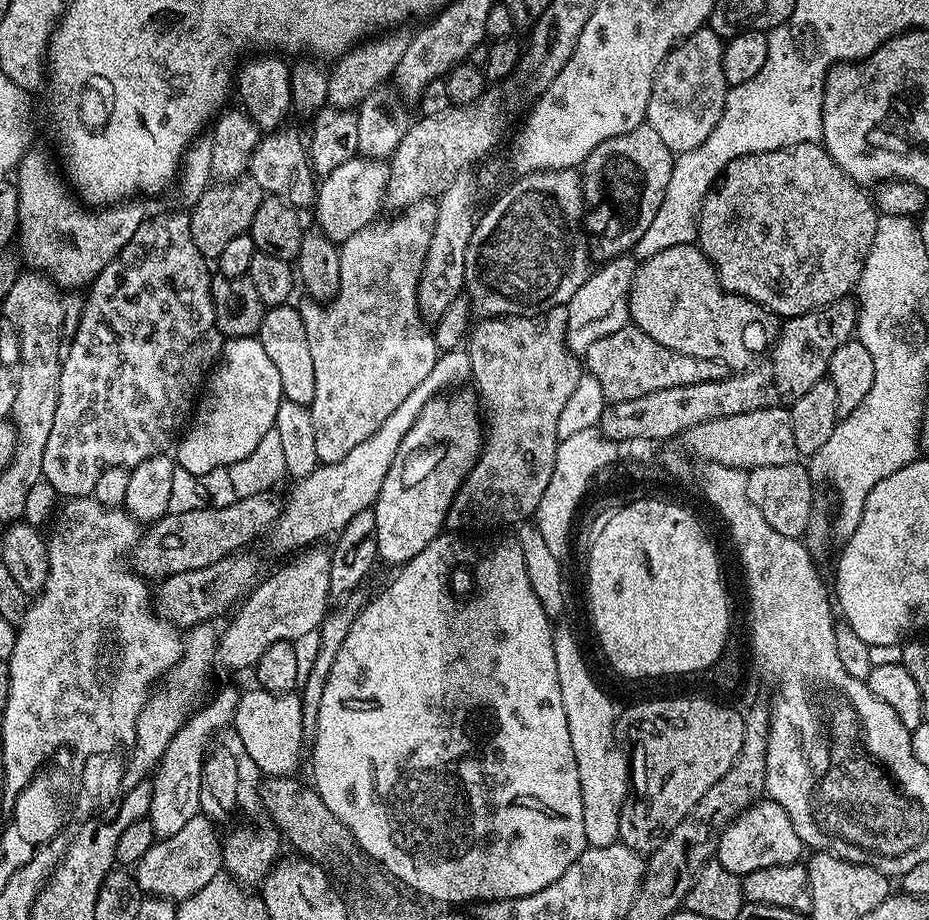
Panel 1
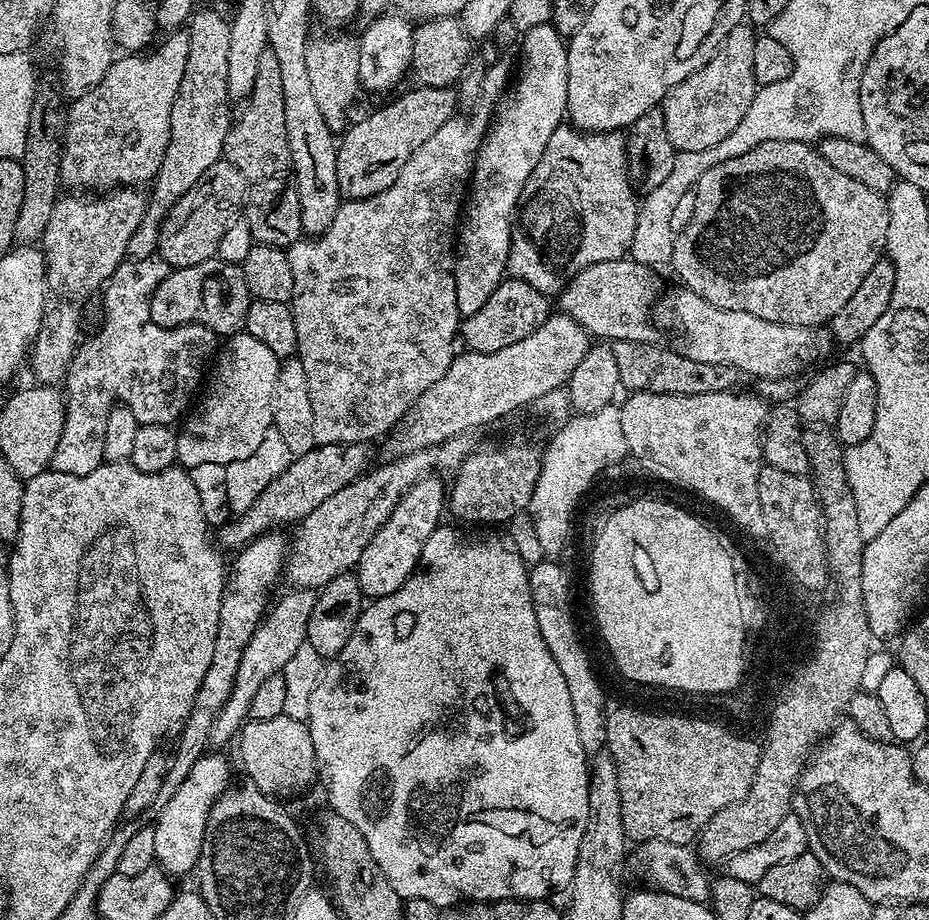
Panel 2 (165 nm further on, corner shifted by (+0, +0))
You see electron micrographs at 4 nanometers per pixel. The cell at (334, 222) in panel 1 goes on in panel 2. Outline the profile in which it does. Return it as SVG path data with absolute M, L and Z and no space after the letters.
M412 86L405 96L400 96L397 100L392 100L389 104L384 104L380 112L372 112L369 116L364 116L360 121L353 123L339 137L336 153L338 154L338 186L341 197L349 200L358 200L362 196L373 196L390 186L402 174L402 166L412 157L414 150L422 146L438 131L438 126L442 126L450 117L458 112L458 92L455 87L451 88L425 88L423 86Z

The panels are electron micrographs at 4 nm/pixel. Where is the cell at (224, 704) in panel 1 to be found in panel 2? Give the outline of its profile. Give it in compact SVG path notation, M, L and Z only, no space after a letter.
M310 588L288 590L280 601L271 605L270 611L260 621L254 638L250 638L250 646L246 646L246 654L242 654L242 663L238 666L238 674L234 678L234 690L230 698L222 706L218 718L214 718L214 730L210 730L209 745L220 746L228 739L235 737L249 719L250 701L254 694L266 682L266 678L281 675L290 658L297 653L298 648L306 643L310 614L314 610L317 593Z

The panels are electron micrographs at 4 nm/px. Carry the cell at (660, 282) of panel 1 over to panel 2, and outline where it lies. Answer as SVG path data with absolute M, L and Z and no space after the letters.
M631 258L598 262L588 266L578 273L569 284L558 293L560 300L559 311L563 315L574 318L580 326L585 328L589 337L599 338L604 342L617 340L651 341L652 336L652 303L656 300L656 276L647 264L637 264Z

